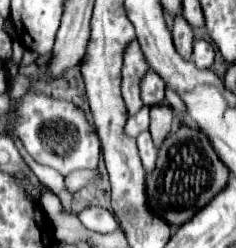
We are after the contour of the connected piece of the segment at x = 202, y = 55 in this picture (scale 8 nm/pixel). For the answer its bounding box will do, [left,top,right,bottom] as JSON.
[192,40,214,70]

